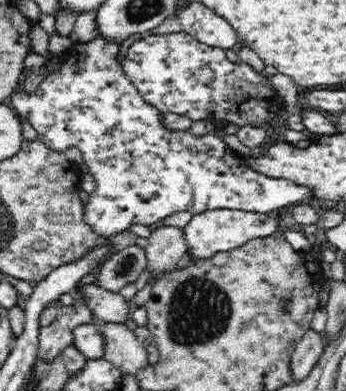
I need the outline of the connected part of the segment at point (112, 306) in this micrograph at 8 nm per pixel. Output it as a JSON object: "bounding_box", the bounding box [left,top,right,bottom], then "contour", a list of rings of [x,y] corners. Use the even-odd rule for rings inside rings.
{"bounding_box":[77,283,134,324],"contour":[[[95,283],[81,285],[77,292],[81,298],[85,298],[94,317],[103,323],[125,324],[134,308],[121,294],[107,291]]]}

